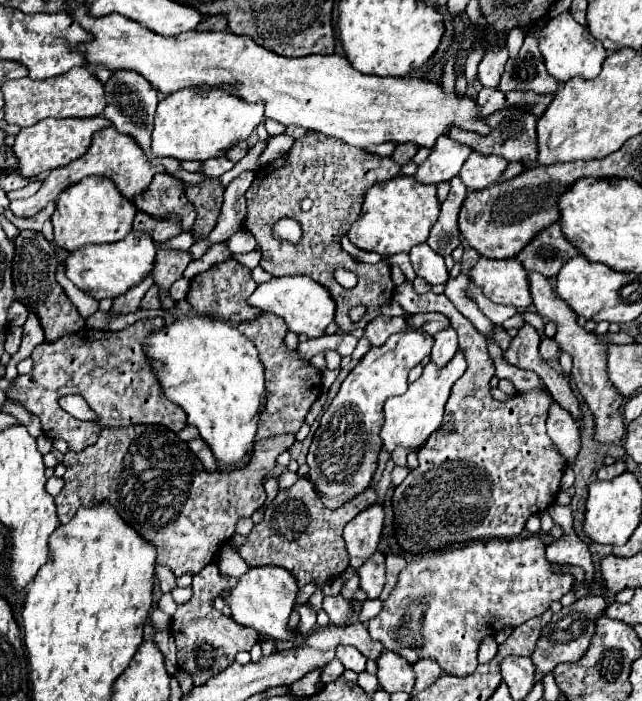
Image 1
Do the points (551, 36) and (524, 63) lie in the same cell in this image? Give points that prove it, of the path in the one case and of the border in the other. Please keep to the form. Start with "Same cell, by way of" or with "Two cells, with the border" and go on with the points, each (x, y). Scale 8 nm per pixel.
Two cells, with the border (549, 18), (549, 23), (540, 33), (539, 46), (544, 56), (544, 63), (548, 73), (553, 75), (560, 85)

